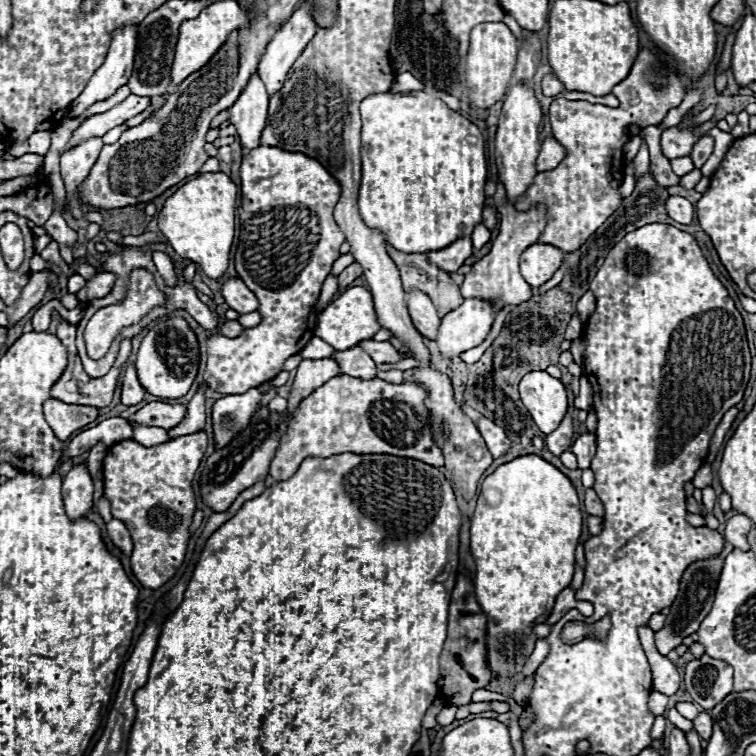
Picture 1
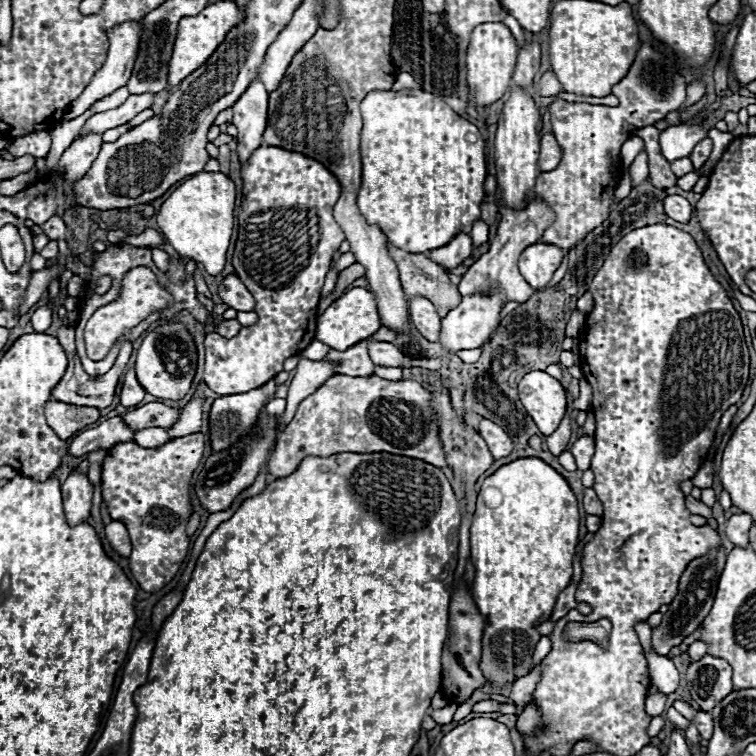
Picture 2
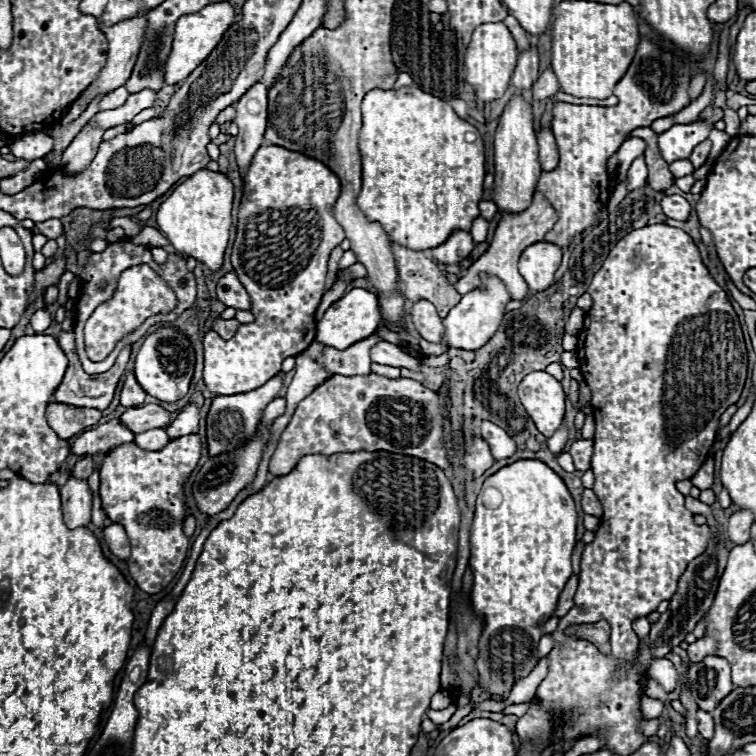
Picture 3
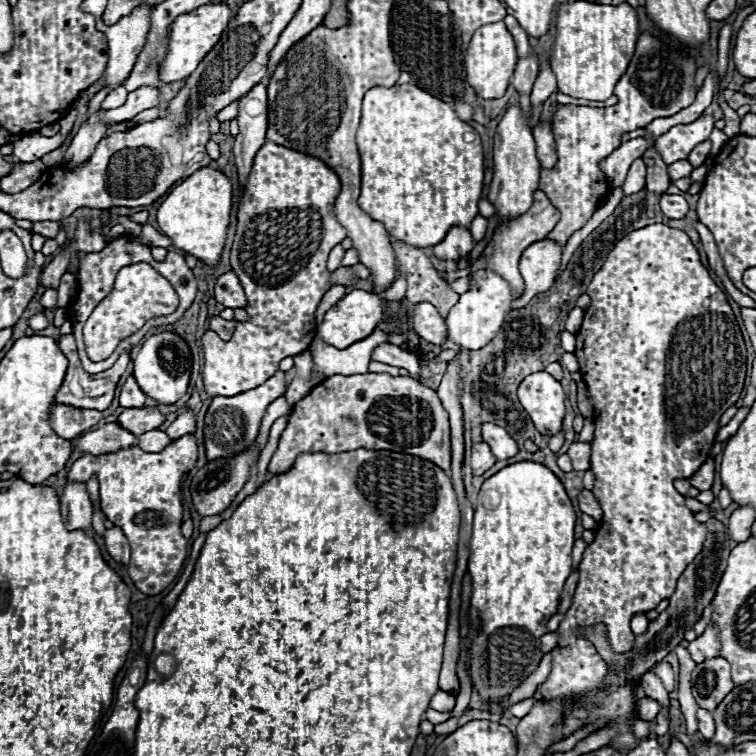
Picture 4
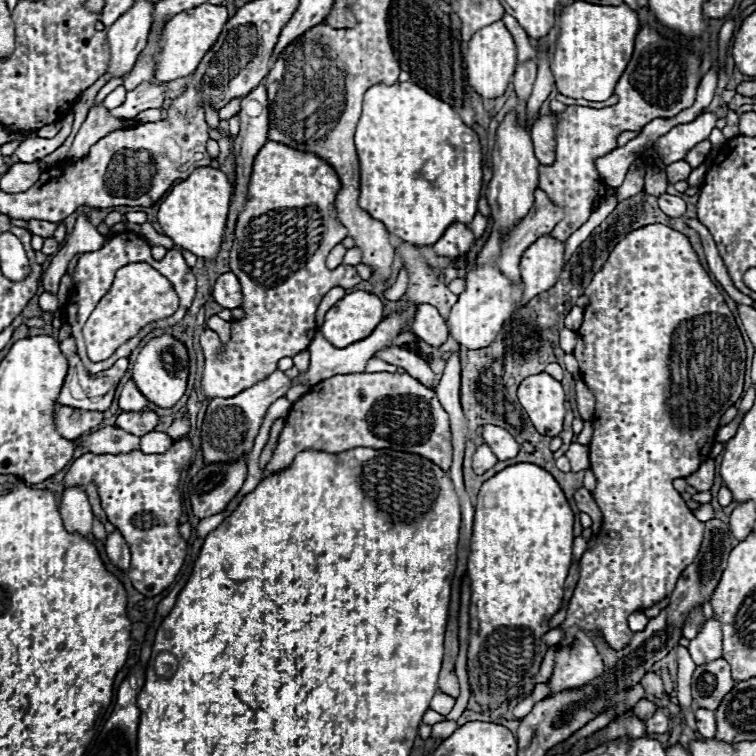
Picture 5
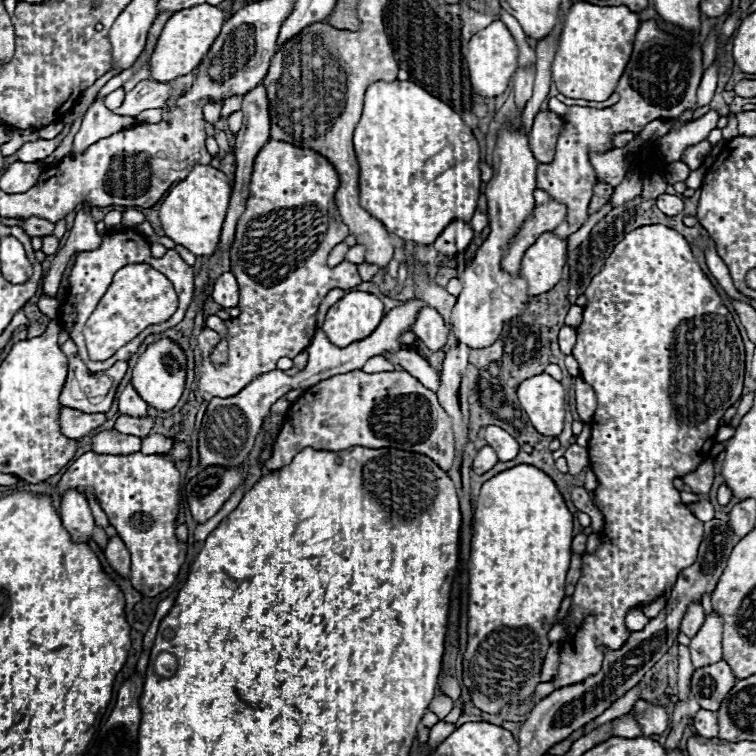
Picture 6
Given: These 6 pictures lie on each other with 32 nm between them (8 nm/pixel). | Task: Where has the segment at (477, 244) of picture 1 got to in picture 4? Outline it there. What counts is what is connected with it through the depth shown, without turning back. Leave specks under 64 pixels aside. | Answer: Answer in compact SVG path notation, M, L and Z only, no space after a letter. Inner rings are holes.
M478 214L478 216L472 220L472 224L470 224L470 232L472 232L472 236L474 236L476 240L482 240L484 234L486 234L486 218Z

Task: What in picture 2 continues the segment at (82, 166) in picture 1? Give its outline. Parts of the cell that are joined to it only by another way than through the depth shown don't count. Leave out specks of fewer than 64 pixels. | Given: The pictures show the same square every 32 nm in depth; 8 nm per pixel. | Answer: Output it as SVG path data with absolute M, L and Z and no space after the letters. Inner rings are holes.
M84 134L76 138L70 148L60 158L60 172L66 180L78 180L96 160L96 152L100 152L102 134Z

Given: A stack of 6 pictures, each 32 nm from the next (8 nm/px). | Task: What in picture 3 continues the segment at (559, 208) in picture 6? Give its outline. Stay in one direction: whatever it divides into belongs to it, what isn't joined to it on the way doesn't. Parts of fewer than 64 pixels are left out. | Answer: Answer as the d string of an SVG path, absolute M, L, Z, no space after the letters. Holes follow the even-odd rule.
M538 192L534 194L534 202L528 210L520 212L520 214L506 214L502 216L496 232L494 232L494 238L492 238L492 244L490 244L490 250L486 254L482 254L466 272L466 276L462 276L454 288L456 292L464 294L464 292L470 292L472 288L480 286L480 278L478 274L480 272L486 272L486 274L492 274L492 276L498 276L506 286L508 286L508 292L514 300L522 300L526 294L528 294L528 286L524 284L524 278L520 276L518 272L518 258L520 254L524 252L524 248L528 248L530 244L536 244L540 240L544 240L544 234L556 224L558 220L558 214L556 210L550 206L548 200L538 200Z

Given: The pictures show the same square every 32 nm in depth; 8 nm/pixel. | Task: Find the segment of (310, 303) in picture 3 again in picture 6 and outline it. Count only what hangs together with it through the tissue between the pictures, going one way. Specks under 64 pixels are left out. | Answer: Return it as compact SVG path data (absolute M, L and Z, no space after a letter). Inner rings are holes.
M268 140L258 152L246 210L230 248L232 274L240 288L240 316L224 320L228 330L228 364L224 368L210 364L210 350L222 336L210 328L204 328L198 336L202 350L198 394L206 402L216 396L234 396L254 376L276 368L280 358L294 358L306 350L316 332L316 312L324 296L332 288L348 290L362 282L356 264L344 262L334 268L326 264L330 250L350 234L334 204L336 188L338 174L334 166L310 148Z

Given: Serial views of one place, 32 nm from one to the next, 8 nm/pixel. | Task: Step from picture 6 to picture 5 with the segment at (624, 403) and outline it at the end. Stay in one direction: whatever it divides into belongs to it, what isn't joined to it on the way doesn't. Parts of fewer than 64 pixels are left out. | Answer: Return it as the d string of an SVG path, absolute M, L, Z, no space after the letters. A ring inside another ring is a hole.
M648 224L642 226L638 230L632 230L630 234L624 236L624 240L620 240L614 250L610 252L606 264L602 266L602 270L592 278L590 286L584 292L590 298L590 304L584 308L584 322L578 328L578 344L574 348L574 356L580 364L580 372L582 372L582 380L590 386L590 390L596 396L596 412L592 418L592 426L594 426L594 434L590 440L590 466L592 472L598 480L596 488L594 488L594 500L600 506L602 514L604 514L604 522L602 522L602 530L596 536L596 546L592 550L586 550L582 560L580 560L580 580L576 584L574 596L570 598L570 606L568 606L568 614L566 620L562 622L564 628L564 638L558 644L556 650L556 668L552 678L548 680L552 694L562 692L564 688L578 688L580 684L588 684L588 680L594 680L596 676L600 676L604 664L602 664L602 656L596 650L592 638L602 632L604 634L604 642L612 648L612 650L620 650L624 646L628 646L628 640L632 638L632 632L628 628L628 616L636 610L646 610L652 604L660 602L662 598L672 594L672 588L676 586L676 580L680 576L680 572L694 562L702 538L704 538L704 522L696 520L692 510L686 506L686 502L682 500L680 492L674 490L672 480L674 478L686 478L688 474L696 472L698 466L708 458L712 446L714 446L714 436L718 430L718 422L722 418L722 414L734 406L736 400L740 400L742 396L742 384L744 384L744 370L746 370L746 350L744 350L744 340L740 336L740 330L736 326L736 320L730 312L730 308L724 302L724 296L720 294L720 290L714 286L714 282L710 280L710 276L706 274L706 270L700 266L696 252L692 250L688 238L684 234L680 234L678 230L672 230L664 224ZM668 392L678 392L678 412L672 410L670 406L670 394Z

